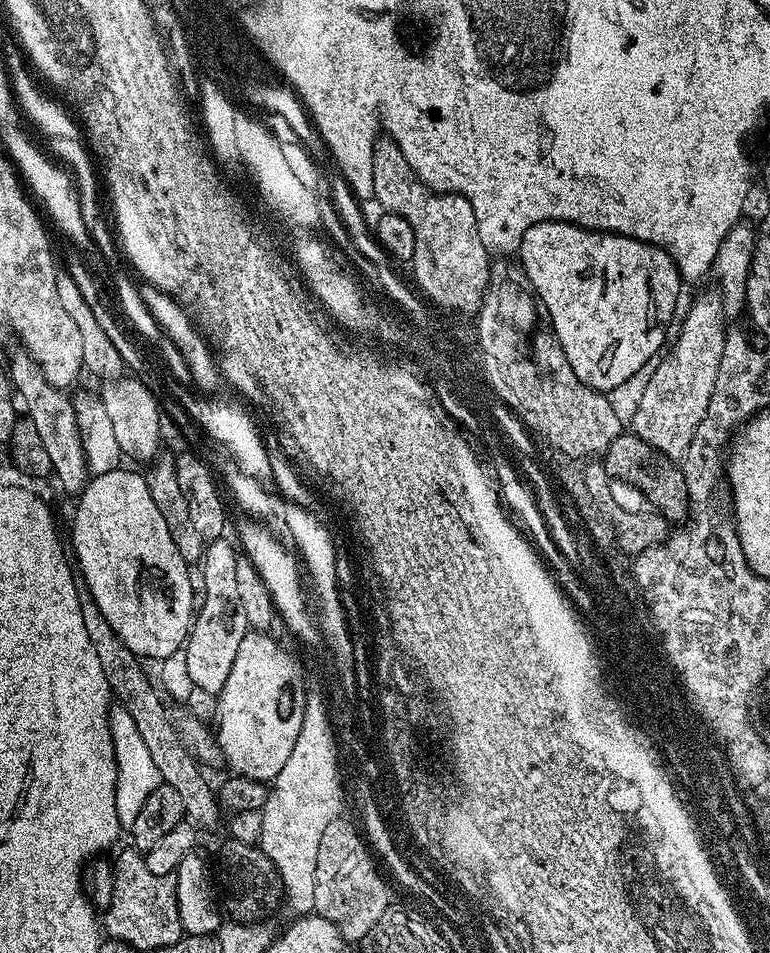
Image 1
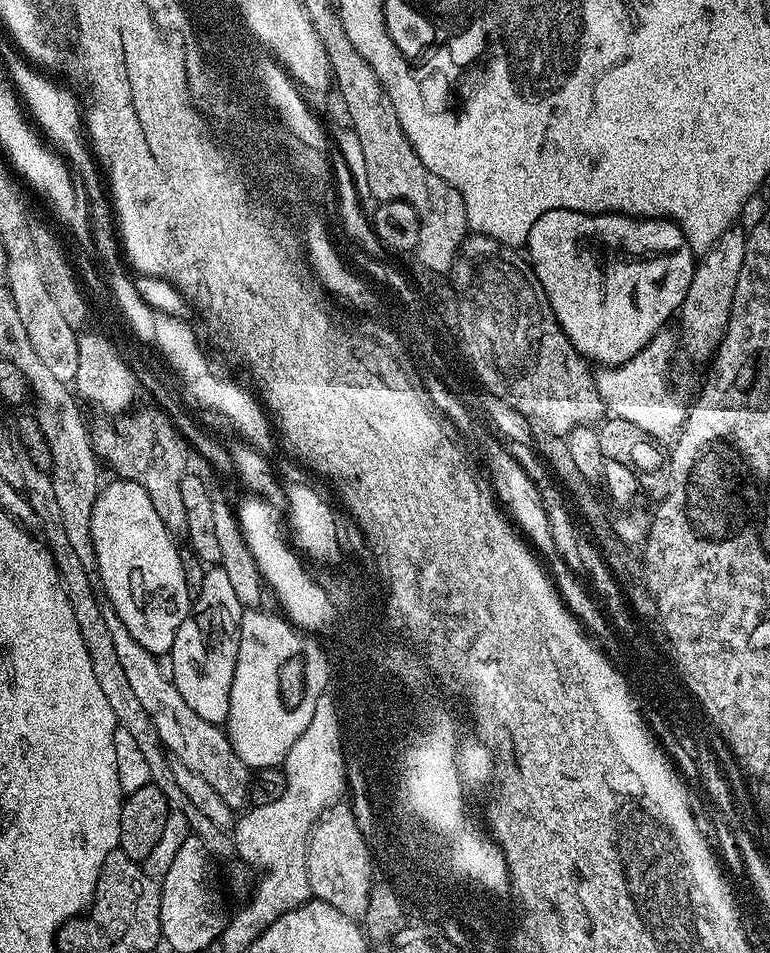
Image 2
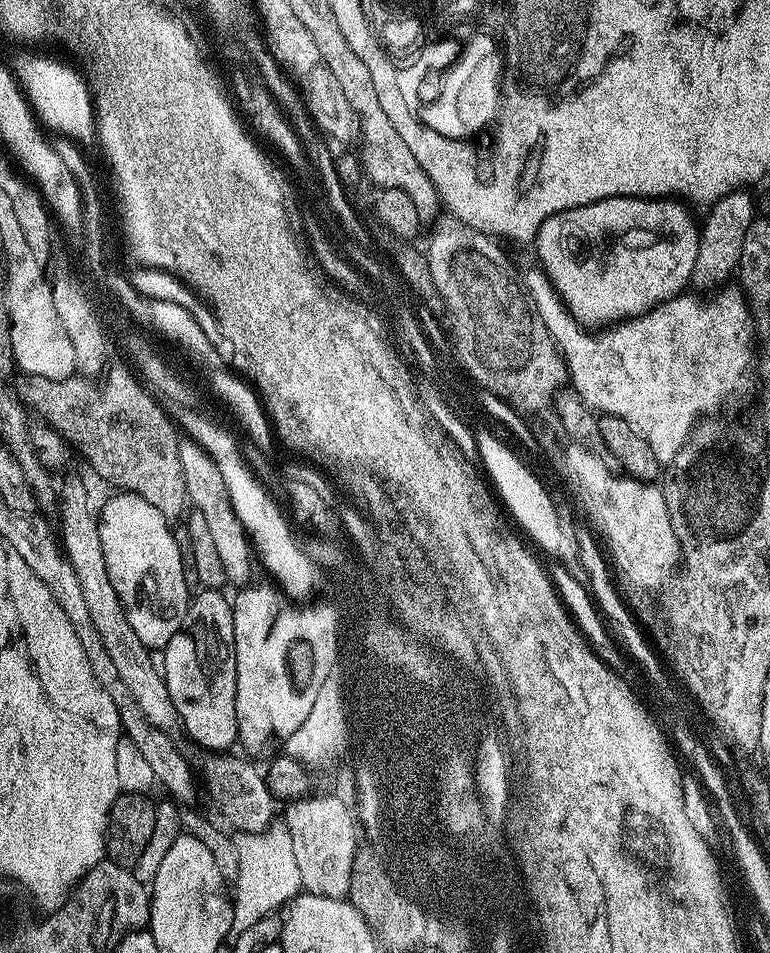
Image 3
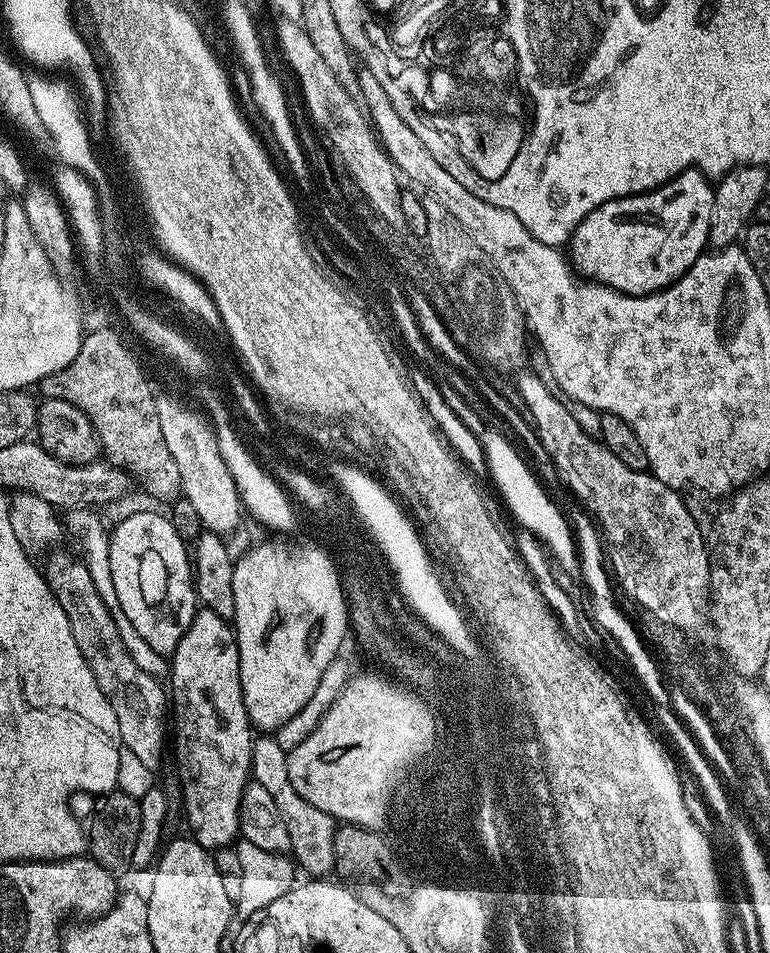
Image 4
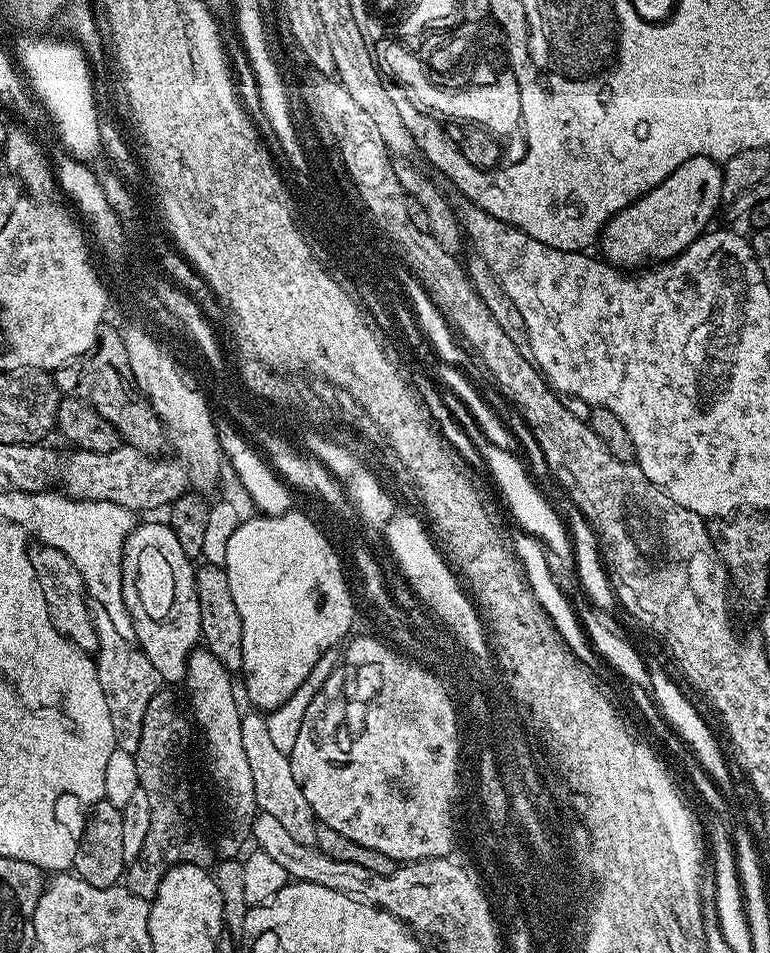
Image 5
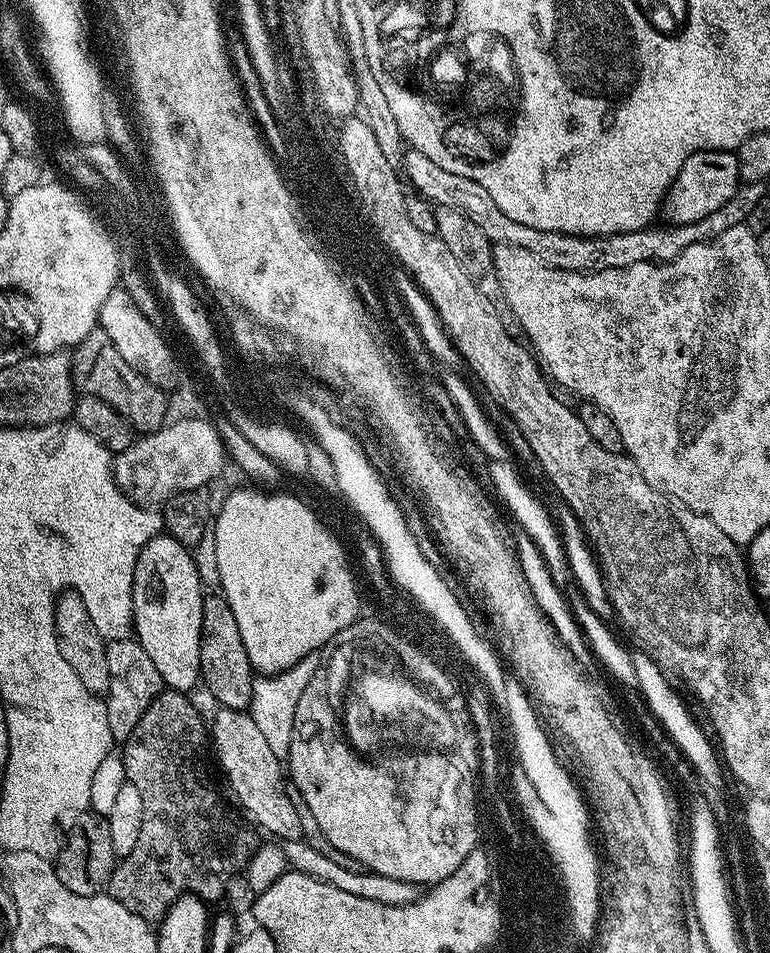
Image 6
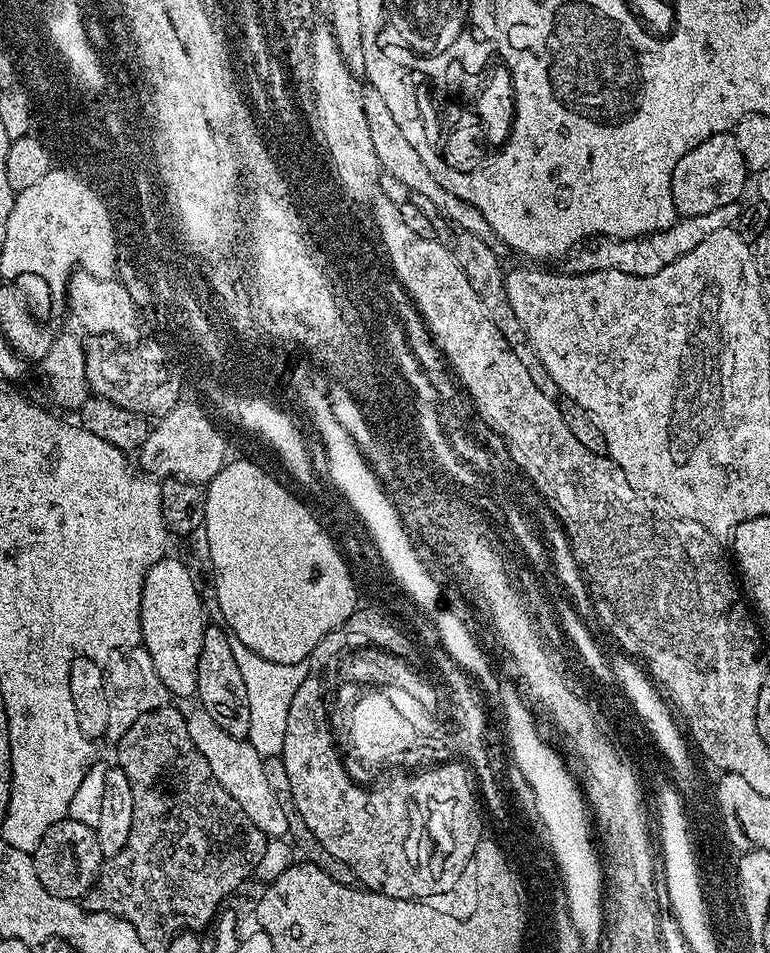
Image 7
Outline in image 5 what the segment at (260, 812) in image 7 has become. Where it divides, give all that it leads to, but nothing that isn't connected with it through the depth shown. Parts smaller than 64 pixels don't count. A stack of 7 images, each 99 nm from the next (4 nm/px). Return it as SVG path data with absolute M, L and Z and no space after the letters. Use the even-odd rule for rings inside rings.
M248 710L241 715L242 747L246 750L246 762L250 762L250 775L254 778L256 807L260 812L270 814L282 822L286 834L294 837L294 842L302 846L313 846L316 842L316 815L312 813L310 802L302 795L298 782L294 782L294 770L289 753L278 750L270 738L270 726L259 711Z

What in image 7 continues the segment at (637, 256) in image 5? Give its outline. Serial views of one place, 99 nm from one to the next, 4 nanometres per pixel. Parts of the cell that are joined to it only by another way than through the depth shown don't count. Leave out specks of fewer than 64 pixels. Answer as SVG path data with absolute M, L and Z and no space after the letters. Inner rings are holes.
M732 132L714 134L706 138L706 142L690 148L687 154L680 157L678 166L674 166L672 193L676 209L684 216L700 215L726 203L739 201L748 184L748 176L748 162L735 135Z

